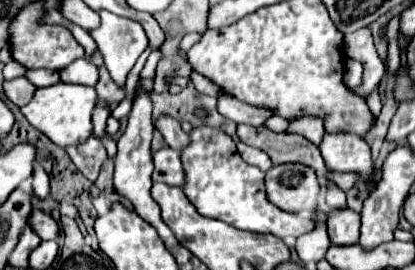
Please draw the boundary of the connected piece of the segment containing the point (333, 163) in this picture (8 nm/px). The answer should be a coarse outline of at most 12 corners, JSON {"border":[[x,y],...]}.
{"border":[[324,134],[328,172],[356,172],[370,180],[368,144],[354,134]]}

